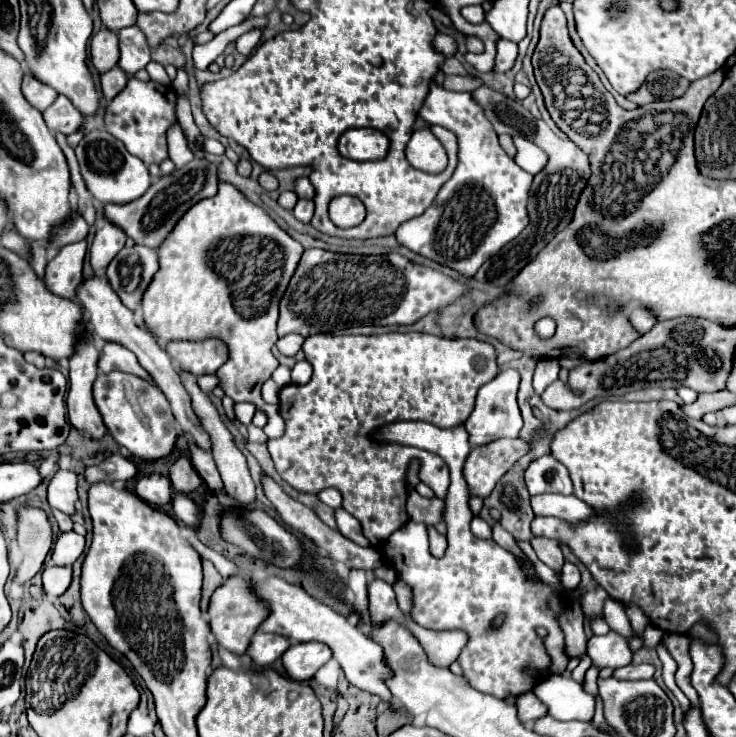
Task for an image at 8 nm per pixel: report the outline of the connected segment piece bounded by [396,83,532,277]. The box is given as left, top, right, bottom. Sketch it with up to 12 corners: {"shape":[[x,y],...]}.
{"shape":[[470,93],[420,115],[458,165],[396,241],[474,277],[526,227],[532,175]]}

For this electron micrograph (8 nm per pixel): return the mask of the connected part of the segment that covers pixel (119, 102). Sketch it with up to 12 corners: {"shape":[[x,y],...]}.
{"shape":[[130,77],[106,129],[148,166],[169,157],[176,95]]}

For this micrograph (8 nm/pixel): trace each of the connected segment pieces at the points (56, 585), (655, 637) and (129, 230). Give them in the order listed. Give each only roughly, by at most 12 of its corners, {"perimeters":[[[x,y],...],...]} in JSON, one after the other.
{"perimeters":[[[46,567],[44,591],[58,597],[68,589],[72,567]],[[649,624],[642,633],[644,646],[655,648],[664,632]],[[194,157],[104,217],[156,249],[176,221],[218,189],[216,165]]]}

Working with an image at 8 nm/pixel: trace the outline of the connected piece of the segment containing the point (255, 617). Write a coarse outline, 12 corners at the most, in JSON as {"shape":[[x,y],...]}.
{"shape":[[244,577],[214,591],[208,619],[218,645],[244,655],[266,609]]}

